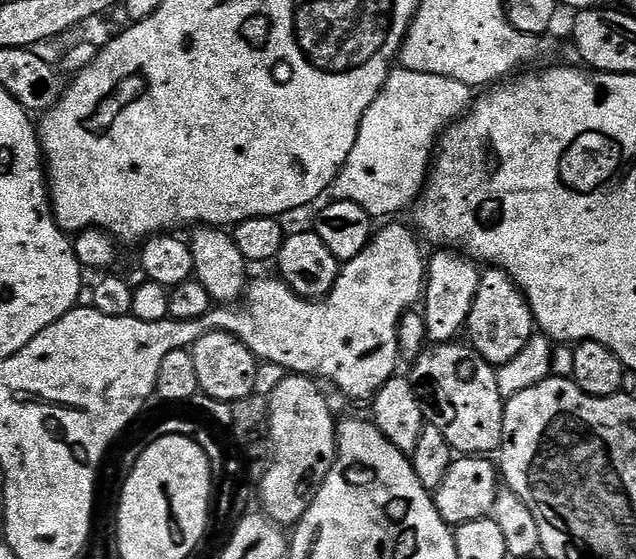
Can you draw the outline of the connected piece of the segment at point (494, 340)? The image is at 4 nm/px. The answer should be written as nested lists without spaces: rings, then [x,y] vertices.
[[[486,267],[481,272],[479,290],[471,306],[467,325],[468,343],[487,363],[500,366],[511,362],[523,346],[535,335],[533,311],[525,303],[525,296],[517,289],[517,284],[501,268]]]

